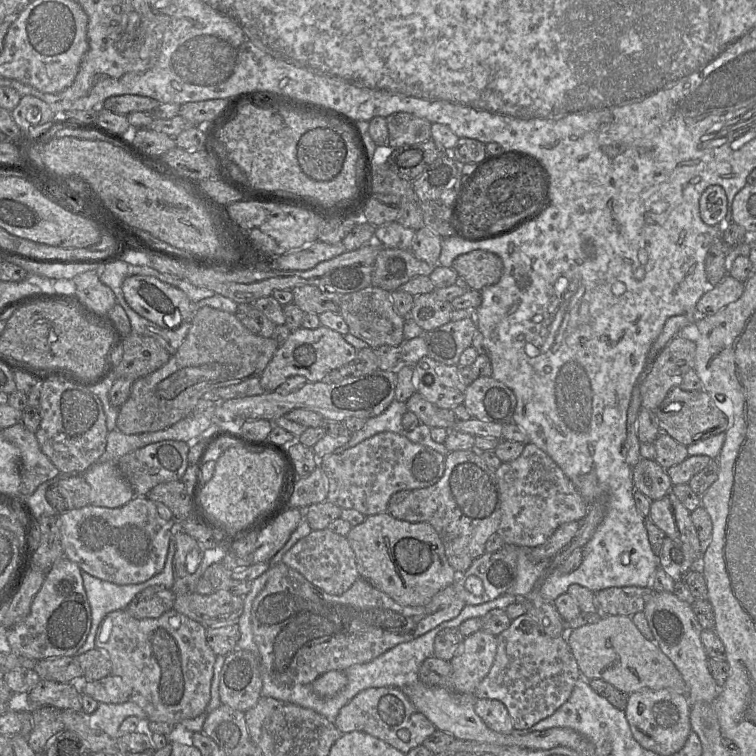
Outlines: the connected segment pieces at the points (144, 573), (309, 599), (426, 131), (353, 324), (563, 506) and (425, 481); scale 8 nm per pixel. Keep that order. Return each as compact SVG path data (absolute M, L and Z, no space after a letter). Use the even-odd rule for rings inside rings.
M135 496L127 504L117 508L87 505L58 513L57 526L65 557L96 578L126 585L144 582L163 570L169 542L176 531L176 520L165 505L154 502L147 496Z
M282 561L270 568L271 576L253 601L251 625L260 666L275 683L284 686L311 684L331 670L344 671L352 665L370 662L394 646L409 642L455 618L466 605L452 585L439 591L425 605L403 606L361 577L343 594L332 595L316 587Z
M397 112L386 118L388 146L399 148L431 139L431 123L411 113Z
M368 286L360 291L341 296L339 313L345 320L349 333L376 349L383 345L400 346L404 340L404 319L394 309L389 291Z
M526 444L522 454L514 461L502 463L495 471L501 493L501 521L497 534L505 545L534 548L544 544L555 530L568 522L580 522L589 505L584 501L571 480L558 465L539 447Z
M381 432L365 439L340 454L329 454L319 458L319 467L327 479L327 500L342 509L354 509L371 516L387 511L391 496L401 490L426 488L435 484L445 470L445 456L422 444L394 432Z

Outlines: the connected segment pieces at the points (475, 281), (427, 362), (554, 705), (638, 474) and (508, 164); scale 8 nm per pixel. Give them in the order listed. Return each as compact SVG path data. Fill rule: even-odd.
M476 249L457 256L451 267L456 271L458 277L462 278L469 290L481 291L484 287L498 282L503 273L502 259L495 253Z
M427 355L413 365L416 392L442 409L464 403L466 387L459 375L459 366L449 366Z
M523 614L511 621L510 626L497 636L497 651L489 673L478 684L474 698L496 699L507 708L515 730L524 730L552 715L571 696L576 682L581 678L577 661L566 636L556 638L545 635L535 619Z
M641 459L633 467L632 479L635 491L642 493L651 502L666 496L673 487L667 471L655 460Z
M502 152L484 165L478 165L460 187L452 206L451 226L456 236L474 241L481 236L510 227L518 227L539 215L548 204L548 176L542 165L531 155L518 152Z

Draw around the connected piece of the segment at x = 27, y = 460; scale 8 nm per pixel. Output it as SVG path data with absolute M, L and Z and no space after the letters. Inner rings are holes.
M22 422L3 429L3 436L21 453L20 495L31 496L40 484L60 474L58 468L42 452L35 433L29 431Z

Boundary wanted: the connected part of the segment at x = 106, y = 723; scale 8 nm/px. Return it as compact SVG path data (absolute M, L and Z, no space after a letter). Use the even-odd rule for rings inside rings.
M130 700L117 704L99 703L97 709L88 716L88 720L92 727L101 729L116 740L119 736L119 727L128 716L148 721L145 711Z

